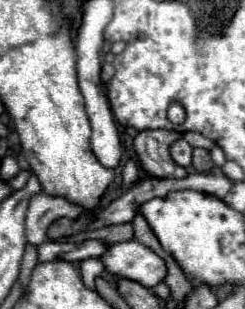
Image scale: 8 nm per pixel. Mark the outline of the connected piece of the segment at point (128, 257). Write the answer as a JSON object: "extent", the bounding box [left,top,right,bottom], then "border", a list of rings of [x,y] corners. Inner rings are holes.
{"extent":[101,239,167,289],"border":[[[135,239],[111,245],[101,261],[109,273],[139,281],[143,287],[149,289],[161,283],[167,275],[165,261]]]}

